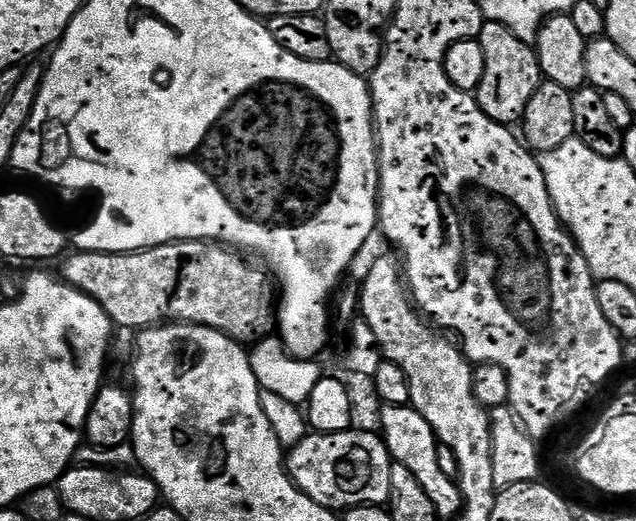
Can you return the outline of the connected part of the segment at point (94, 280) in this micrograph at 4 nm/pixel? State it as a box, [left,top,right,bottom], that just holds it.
[61,241,275,343]

